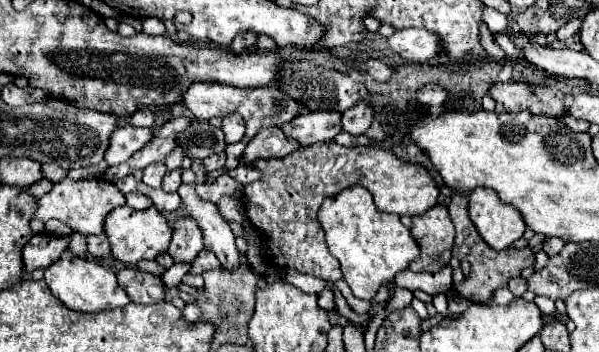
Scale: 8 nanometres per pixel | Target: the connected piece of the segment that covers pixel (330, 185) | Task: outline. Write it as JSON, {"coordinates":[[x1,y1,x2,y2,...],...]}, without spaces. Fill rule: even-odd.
{"coordinates":[[326,141,326,143,314,143,308,147,300,147,282,159,256,159,248,167,254,167,262,173,262,177,258,181,248,183,242,189,242,197,244,197,246,217,248,217,250,225,256,227,260,231,260,235,266,239,268,263,274,267,290,267,290,269,296,269,298,273,314,275,324,281,342,279,338,259,330,255,324,231,318,221,318,209,324,199,336,197,340,191,344,191,352,185,360,185,372,193,376,207,386,213,414,217,418,213,426,213,428,207,438,203,438,185,432,179,432,175,422,165,410,165,410,163,398,159,394,153,384,151,382,147,342,147,334,141]]}

